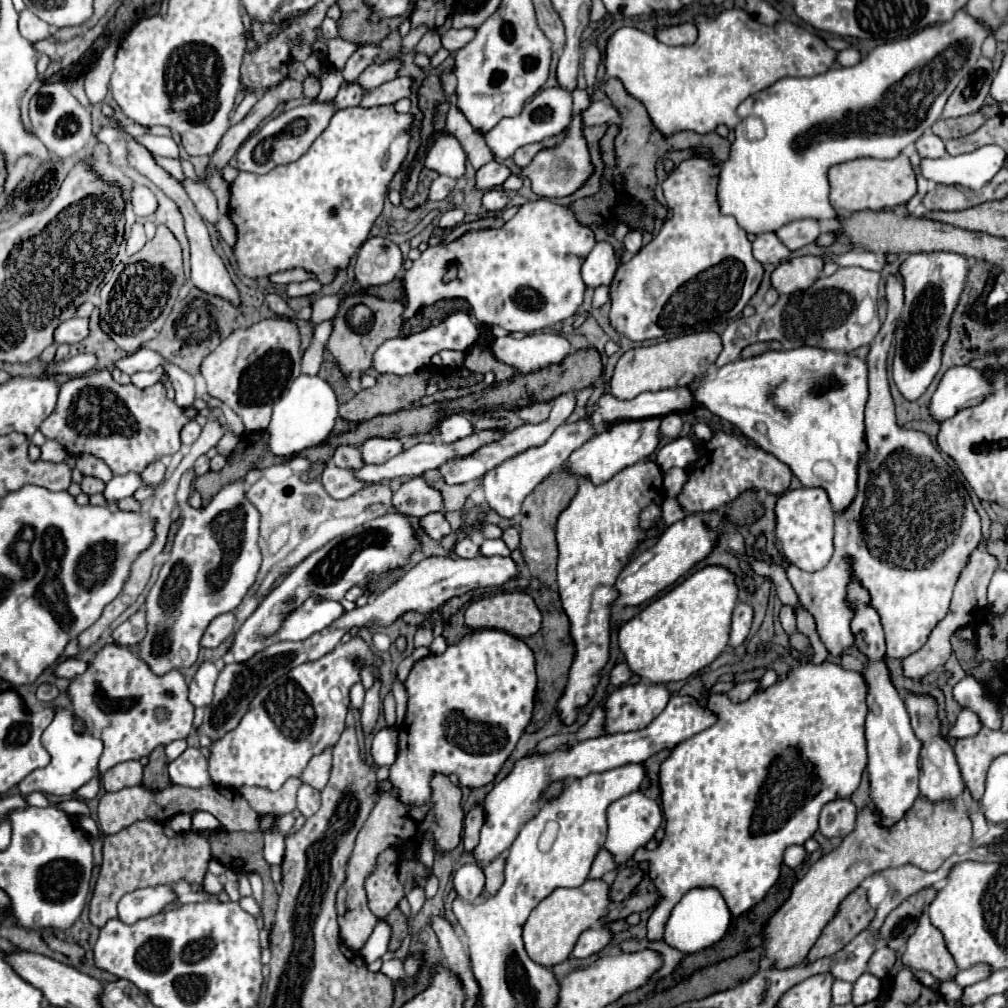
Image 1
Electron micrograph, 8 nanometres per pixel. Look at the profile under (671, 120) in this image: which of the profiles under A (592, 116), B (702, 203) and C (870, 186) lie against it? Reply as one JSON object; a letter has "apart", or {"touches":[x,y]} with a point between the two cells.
{"A":"apart","B":"apart","C":"apart"}

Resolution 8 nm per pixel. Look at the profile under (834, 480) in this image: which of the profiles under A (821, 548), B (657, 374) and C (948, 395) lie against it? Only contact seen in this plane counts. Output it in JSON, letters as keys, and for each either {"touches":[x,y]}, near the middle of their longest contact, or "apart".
{"A":{"touches":[825,492]},"B":{"touches":[695,377]},"C":"apart"}

